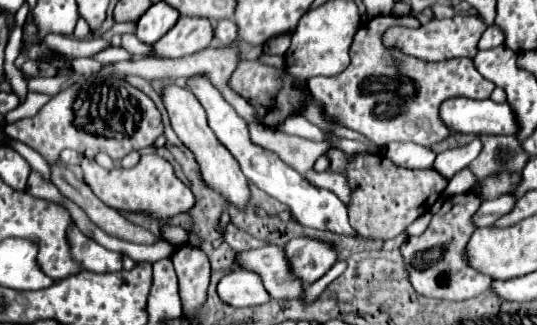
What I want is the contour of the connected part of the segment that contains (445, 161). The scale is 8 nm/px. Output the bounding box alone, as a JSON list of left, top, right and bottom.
[432,136,482,180]

